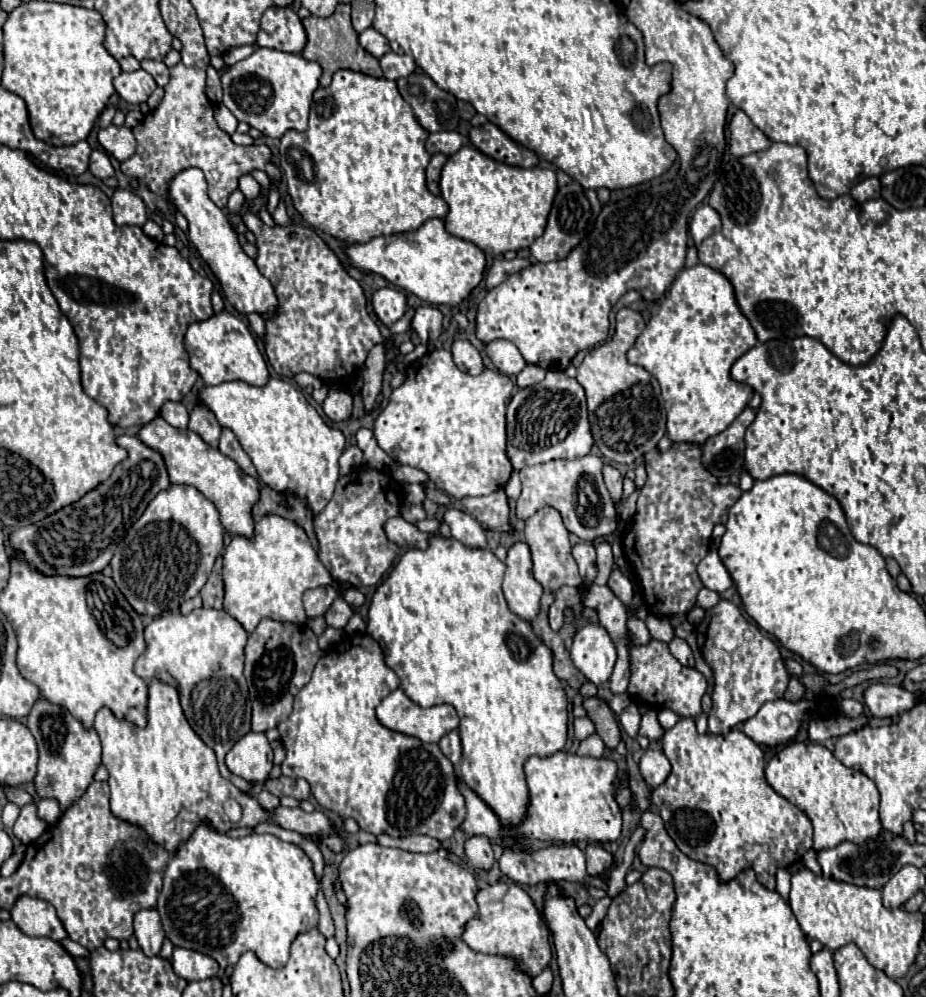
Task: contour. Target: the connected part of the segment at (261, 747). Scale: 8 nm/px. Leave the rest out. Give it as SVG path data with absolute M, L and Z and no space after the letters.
M248 731L226 755L226 765L246 781L264 781L272 769L272 747L264 733Z

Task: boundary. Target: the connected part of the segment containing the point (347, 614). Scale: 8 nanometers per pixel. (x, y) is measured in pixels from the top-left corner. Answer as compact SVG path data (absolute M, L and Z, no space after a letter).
M338 597L334 603L332 603L332 607L326 611L326 623L330 625L330 627L338 627L338 629L342 629L342 627L346 627L346 623L348 623L348 619L352 617L352 613L354 613L354 609L342 599L342 597Z

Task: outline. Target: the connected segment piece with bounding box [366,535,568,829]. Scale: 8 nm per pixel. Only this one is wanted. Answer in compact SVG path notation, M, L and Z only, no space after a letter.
M432 535L426 549L416 549L414 547L414 549L408 549L406 553L402 553L400 559L396 561L396 565L392 567L392 571L388 573L386 581L376 587L376 591L372 595L372 601L370 601L370 607L368 607L366 633L376 643L380 643L380 647L384 651L386 665L398 675L400 689L416 705L432 707L432 705L448 703L458 711L458 717L460 717L460 727L458 729L460 729L460 739L462 739L462 749L464 749L462 751L462 761L460 761L460 777L466 781L466 785L470 789L474 789L494 809L494 813L500 817L504 827L514 829L526 817L526 809L528 809L528 787L526 787L526 779L524 779L524 763L530 755L548 757L548 755L560 751L566 745L568 705L566 705L566 693L560 685L560 679L552 671L552 653L550 653L550 649L534 635L530 623L522 621L506 605L506 599L502 595L504 571L506 571L506 565L490 549L474 549L474 547L462 545L456 539L446 539L442 535Z

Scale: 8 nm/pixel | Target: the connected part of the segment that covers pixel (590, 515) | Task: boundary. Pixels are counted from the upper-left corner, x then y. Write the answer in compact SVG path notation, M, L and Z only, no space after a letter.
M586 455L578 459L554 459L542 465L524 467L520 471L522 495L516 501L516 517L528 519L540 507L550 505L562 513L566 529L578 535L582 541L592 543L600 537L614 533L618 515L616 505L604 485L602 467L604 461L598 455Z

